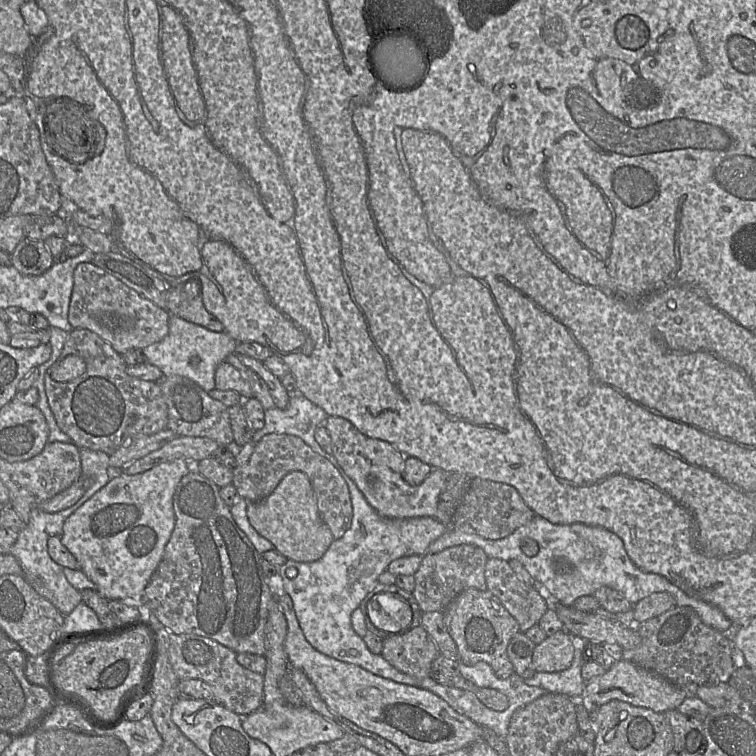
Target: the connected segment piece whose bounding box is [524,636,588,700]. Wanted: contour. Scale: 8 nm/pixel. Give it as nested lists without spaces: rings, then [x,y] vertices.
[[[571,636],[571,640],[575,647],[575,655],[568,669],[554,673],[536,672],[533,677],[525,679],[524,683],[543,688],[549,693],[568,696],[573,700],[582,699],[585,682],[581,676],[581,669],[586,662],[583,657],[583,648],[588,641],[578,636]]]

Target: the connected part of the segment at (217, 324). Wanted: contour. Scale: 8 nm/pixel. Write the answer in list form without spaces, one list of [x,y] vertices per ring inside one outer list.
[[[178,284],[174,287],[168,287],[166,293],[166,311],[170,315],[174,315],[184,319],[187,322],[202,326],[210,331],[214,332],[224,332],[224,327],[222,323],[213,315],[211,315],[203,305],[201,289],[199,284],[199,293],[194,299],[188,299],[187,294],[183,289],[184,284]]]

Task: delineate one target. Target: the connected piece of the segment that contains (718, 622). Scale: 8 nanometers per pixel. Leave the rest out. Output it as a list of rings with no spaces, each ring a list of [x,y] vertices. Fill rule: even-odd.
[[[535,515],[529,523],[499,540],[484,539],[475,534],[448,529],[429,545],[427,553],[437,554],[459,545],[479,547],[489,559],[498,558],[507,562],[518,560],[534,578],[537,586],[555,603],[572,606],[577,598],[593,596],[594,592],[602,586],[619,591],[633,606],[653,593],[668,592],[675,598],[677,606],[693,608],[707,626],[723,633],[731,633],[733,630],[733,623],[718,607],[688,596],[659,574],[640,570],[627,554],[622,539],[603,527],[588,526],[581,523],[553,524],[541,516]],[[523,538],[530,538],[537,542],[539,550],[534,557],[528,557],[522,552],[520,542]],[[555,558],[565,558],[570,571],[565,574],[556,573],[553,569]]]

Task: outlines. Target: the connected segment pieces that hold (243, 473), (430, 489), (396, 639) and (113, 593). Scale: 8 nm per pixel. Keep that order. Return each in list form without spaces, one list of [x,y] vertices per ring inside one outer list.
[[[291,434],[265,435],[254,448],[249,460],[233,470],[232,485],[240,497],[256,502],[268,497],[279,482],[292,471],[301,471],[309,478],[314,490],[319,515],[335,539],[341,538],[351,527],[352,503],[349,488],[339,471],[314,452],[301,438]]]
[[[328,416],[323,425],[332,440],[332,455],[381,517],[405,519],[435,516],[449,473],[432,469],[420,485],[411,486],[403,478],[406,457],[390,443],[362,434],[351,422],[341,417]]]
[[[421,626],[384,639],[381,656],[398,671],[418,680],[430,677],[431,665],[438,648]]]
[[[177,459],[140,474],[114,472],[113,478],[103,488],[65,520],[61,542],[76,558],[80,570],[95,584],[101,596],[109,601],[143,604],[144,590],[162,560],[165,546],[175,526],[173,495],[176,487],[182,477],[193,469],[193,464],[195,466],[198,462]]]

